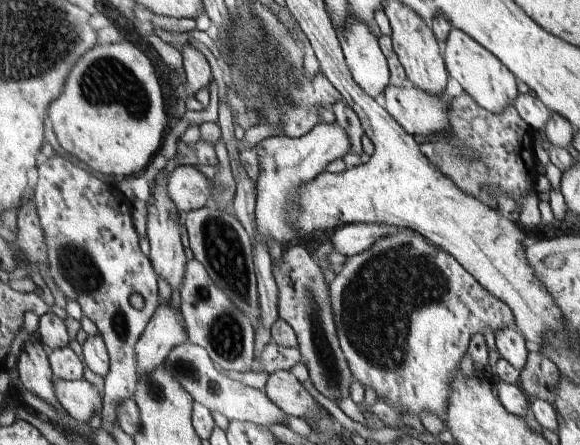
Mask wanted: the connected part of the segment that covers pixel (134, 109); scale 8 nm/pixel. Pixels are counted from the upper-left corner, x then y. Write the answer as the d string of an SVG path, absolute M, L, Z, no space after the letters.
M127 41L115 43L111 47L96 45L83 54L67 77L67 91L63 91L63 95L48 107L48 117L61 147L76 155L91 169L120 179L135 175L147 167L160 152L169 131L165 97L153 64L143 50Z

